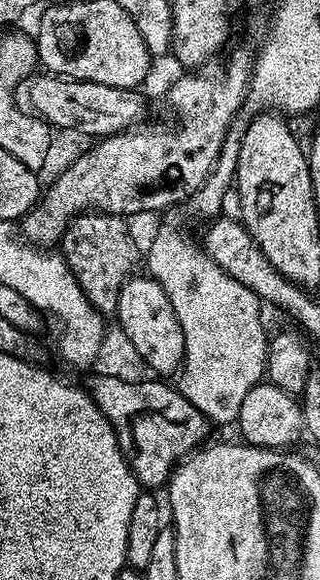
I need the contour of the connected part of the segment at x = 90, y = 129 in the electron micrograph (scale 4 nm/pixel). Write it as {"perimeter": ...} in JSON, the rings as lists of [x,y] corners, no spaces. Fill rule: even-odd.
{"perimeter":[[[56,75],[41,76],[34,76],[28,82],[28,104],[32,112],[44,117],[54,130],[74,129],[77,133],[86,133],[87,136],[93,137],[89,139],[100,139],[123,133],[146,120],[145,101],[137,89],[107,87],[103,83],[76,81],[70,77]]]}

